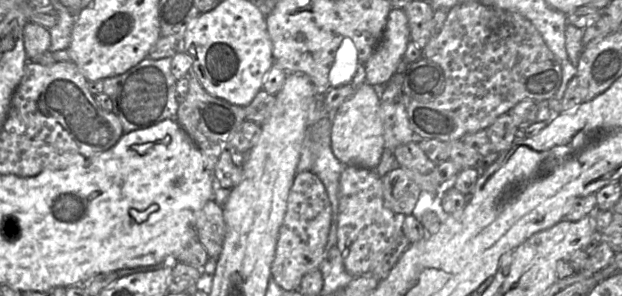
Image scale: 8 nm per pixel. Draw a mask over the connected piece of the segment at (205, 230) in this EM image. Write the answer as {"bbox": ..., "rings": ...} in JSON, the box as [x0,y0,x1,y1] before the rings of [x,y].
{"bbox":[196,200,226,259],"rings":[[[209,200],[198,213],[196,223],[197,239],[207,251],[209,257],[218,259],[226,234],[223,208],[214,200]]]}

